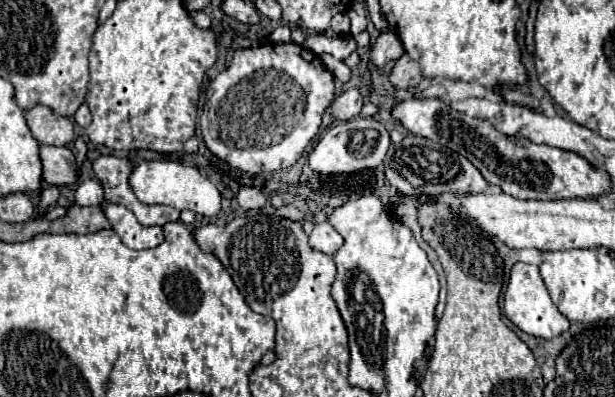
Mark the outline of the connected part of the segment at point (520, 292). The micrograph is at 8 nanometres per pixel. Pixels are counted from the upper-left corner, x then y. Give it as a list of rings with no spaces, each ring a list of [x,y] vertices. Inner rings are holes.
[[[517,261],[511,267],[507,291],[503,297],[503,313],[521,331],[525,331],[533,337],[539,337],[539,339],[553,339],[569,329],[569,321],[565,319],[565,315],[555,307],[555,303],[549,297],[549,291],[539,275],[539,267],[521,263],[521,261]]]

